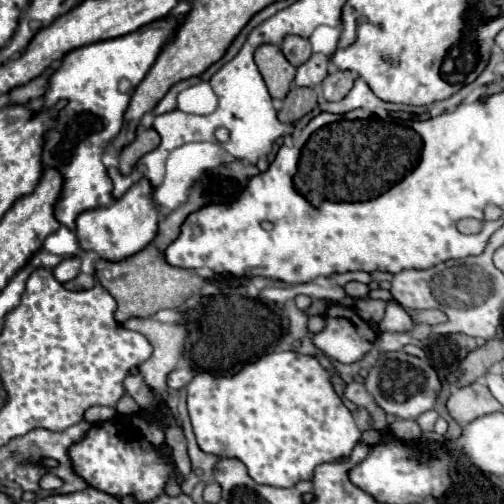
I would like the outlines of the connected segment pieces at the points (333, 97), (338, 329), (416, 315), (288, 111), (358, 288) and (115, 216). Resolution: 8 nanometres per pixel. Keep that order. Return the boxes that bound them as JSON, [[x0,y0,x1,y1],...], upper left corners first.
[[322,71,354,101],[312,303,376,365],[406,309,446,325],[278,87,316,123],[344,283,370,299],[76,179,158,261]]

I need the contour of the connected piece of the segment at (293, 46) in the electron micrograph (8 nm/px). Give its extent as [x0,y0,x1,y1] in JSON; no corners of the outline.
[280,35,312,67]

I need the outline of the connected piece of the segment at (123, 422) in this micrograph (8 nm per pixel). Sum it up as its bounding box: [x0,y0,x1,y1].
[68,397,176,503]

